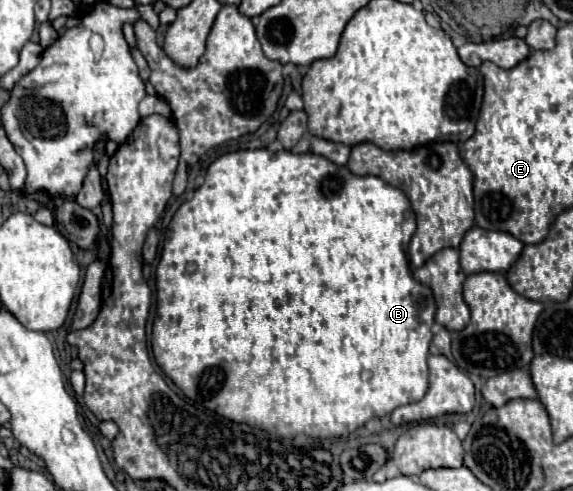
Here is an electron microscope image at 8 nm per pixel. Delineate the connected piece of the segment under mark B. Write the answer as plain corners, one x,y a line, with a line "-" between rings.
265,148
223,154
207,168
205,182
195,190
193,200
185,202
169,224
169,234
163,242
155,274
157,316
153,320
153,356
185,396
203,402
209,410
233,422
267,428
269,434
277,432
281,438
305,434
307,448
311,447
312,438
315,447
330,451
338,461
345,450
359,448
370,437
384,449
393,451
398,437
409,425
386,428
379,418
389,416
387,414
399,406
419,402
425,396
429,384
427,356
433,338
431,324
435,322
433,294
413,278
407,260
407,246
413,232
415,212
411,210
407,196
377,176
355,176
347,168
337,168
333,162
315,154
293,154
287,150
271,152

